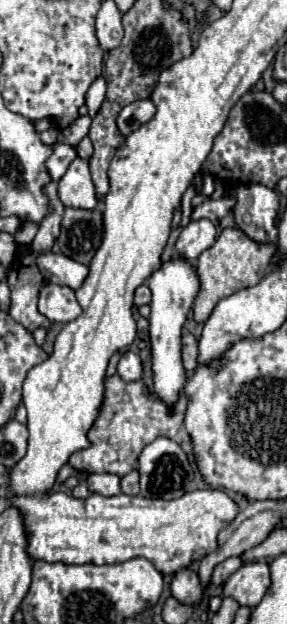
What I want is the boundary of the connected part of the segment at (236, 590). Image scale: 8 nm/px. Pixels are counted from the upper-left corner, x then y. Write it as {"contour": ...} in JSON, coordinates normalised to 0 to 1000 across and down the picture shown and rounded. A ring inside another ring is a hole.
{"contour":[[[934,901],[843,904],[774,939],[787,958],[815,958],[836,971],[885,974],[941,942]]]}

